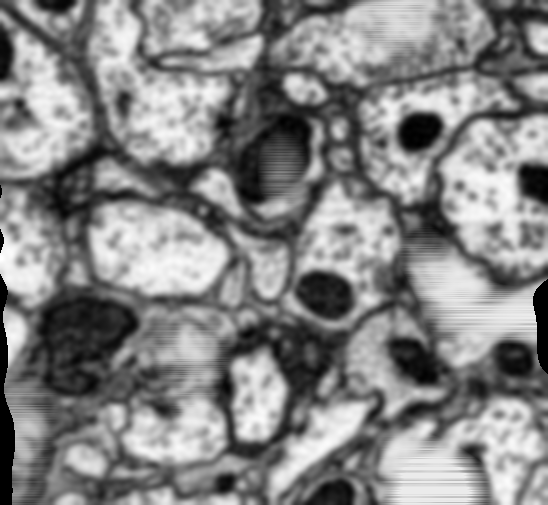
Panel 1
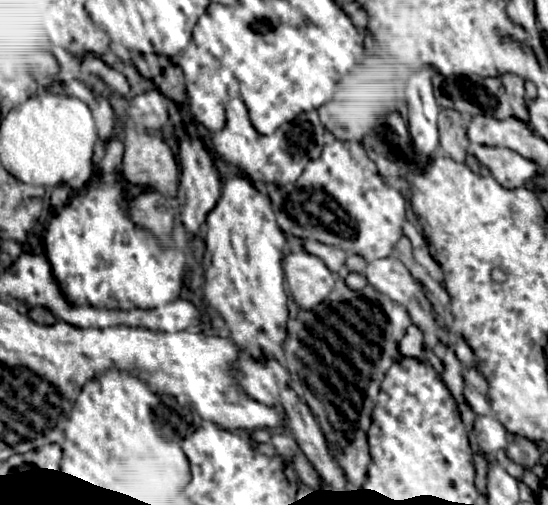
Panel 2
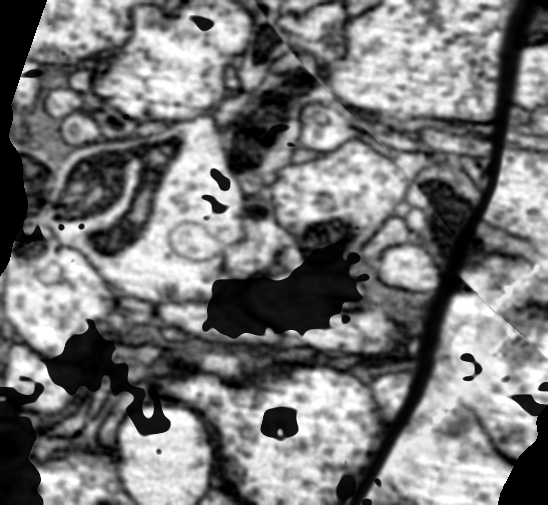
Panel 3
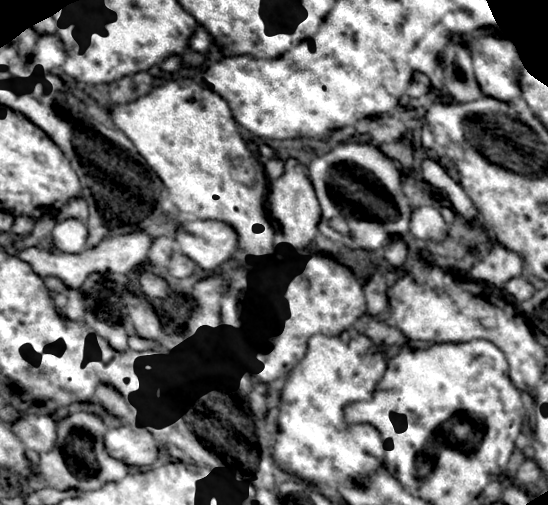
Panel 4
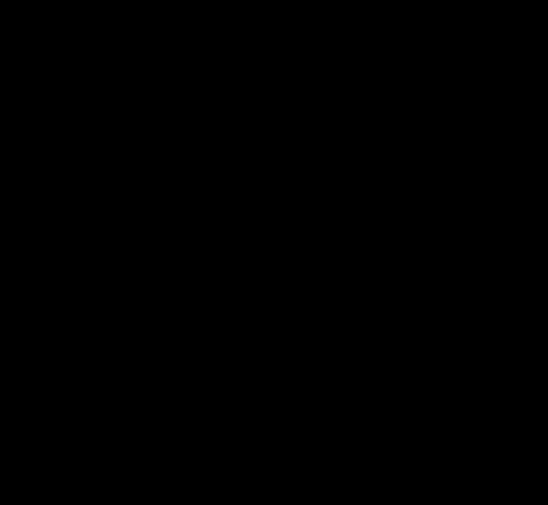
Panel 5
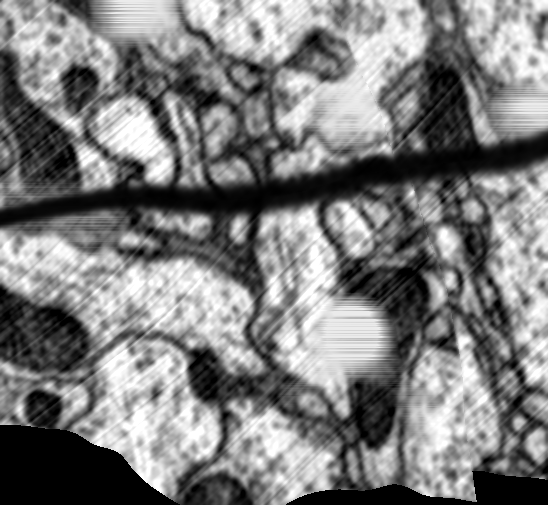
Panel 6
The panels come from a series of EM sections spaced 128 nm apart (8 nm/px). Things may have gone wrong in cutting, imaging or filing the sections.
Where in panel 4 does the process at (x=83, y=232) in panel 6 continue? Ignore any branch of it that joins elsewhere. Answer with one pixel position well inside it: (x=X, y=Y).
(x=418, y=87)

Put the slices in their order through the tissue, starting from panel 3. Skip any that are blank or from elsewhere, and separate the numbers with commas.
3, 2, 6, 4, 1

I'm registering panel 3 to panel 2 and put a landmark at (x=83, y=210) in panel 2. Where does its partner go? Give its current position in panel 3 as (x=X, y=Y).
(x=244, y=448)

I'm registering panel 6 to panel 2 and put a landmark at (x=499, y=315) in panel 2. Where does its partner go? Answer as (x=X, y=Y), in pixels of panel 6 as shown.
(x=534, y=271)

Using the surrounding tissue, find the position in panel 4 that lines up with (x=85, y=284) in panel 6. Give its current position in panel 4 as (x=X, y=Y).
(x=384, y=48)

